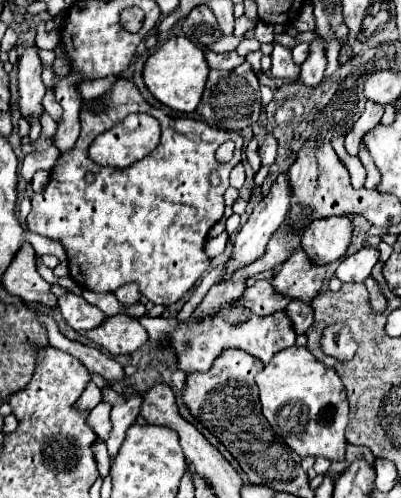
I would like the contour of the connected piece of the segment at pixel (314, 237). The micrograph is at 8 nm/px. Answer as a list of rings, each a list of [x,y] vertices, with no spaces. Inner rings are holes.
[[[328,217],[328,219],[316,219],[304,229],[304,237],[300,247],[304,249],[306,257],[314,265],[328,265],[336,259],[340,259],[352,237],[352,223],[348,217]]]

